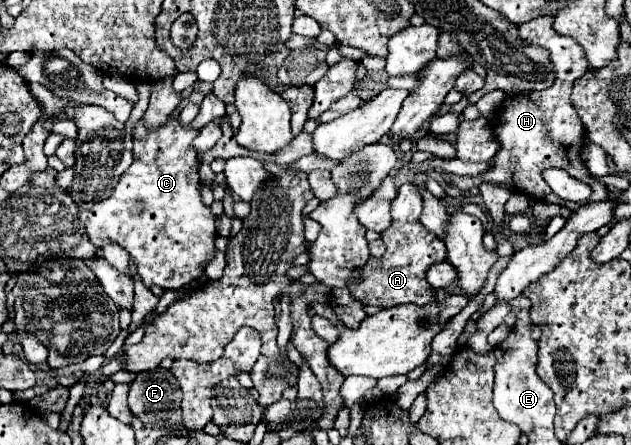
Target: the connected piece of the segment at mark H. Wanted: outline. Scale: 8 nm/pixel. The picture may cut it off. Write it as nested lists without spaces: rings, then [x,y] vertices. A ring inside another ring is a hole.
[[[542,16],[542,18],[534,18],[534,22],[520,24],[518,30],[520,30],[520,36],[524,42],[530,42],[532,46],[540,46],[540,48],[550,50],[552,62],[554,62],[554,68],[558,74],[556,82],[542,92],[506,94],[504,102],[496,110],[502,124],[492,126],[492,132],[494,132],[496,140],[500,142],[500,152],[492,158],[492,168],[482,176],[474,176],[474,178],[462,176],[460,178],[460,176],[448,174],[446,178],[450,178],[450,182],[454,186],[458,186],[460,190],[470,190],[474,186],[480,186],[482,182],[494,182],[494,184],[508,186],[516,192],[524,192],[528,196],[534,196],[542,202],[576,210],[582,206],[582,202],[562,200],[560,196],[552,194],[550,186],[542,178],[542,170],[546,170],[546,168],[566,168],[566,172],[570,176],[574,176],[576,180],[580,180],[592,188],[592,194],[588,200],[584,200],[584,204],[592,202],[592,200],[606,200],[608,198],[606,186],[596,182],[590,176],[584,162],[580,160],[580,150],[584,144],[584,126],[582,126],[582,120],[578,118],[578,114],[570,102],[572,86],[578,78],[582,78],[586,74],[588,60],[584,56],[582,46],[570,36],[558,36],[556,30],[552,28],[552,24],[554,24],[552,16]]]

